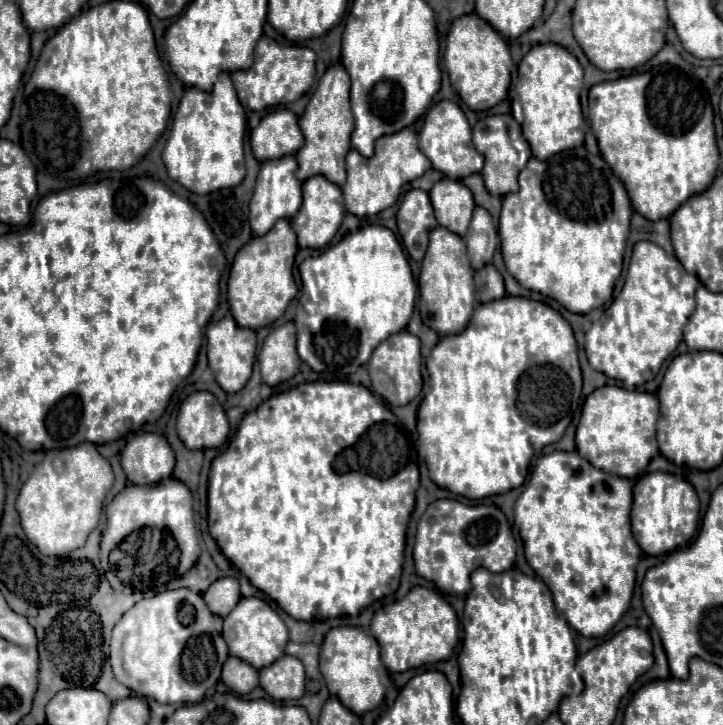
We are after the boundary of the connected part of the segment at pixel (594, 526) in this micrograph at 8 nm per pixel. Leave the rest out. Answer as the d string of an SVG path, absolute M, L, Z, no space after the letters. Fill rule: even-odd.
M576 450L540 456L530 482L516 500L514 516L518 520L520 538L524 540L528 564L540 574L544 584L548 584L556 612L586 638L604 636L630 606L636 584L636 564L642 554L630 532L630 508L632 480L594 468Z

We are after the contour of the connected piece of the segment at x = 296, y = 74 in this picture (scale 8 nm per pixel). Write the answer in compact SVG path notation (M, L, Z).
M262 36L256 42L252 68L232 72L232 82L244 108L264 110L278 104L290 104L300 96L304 96L312 88L314 74L316 74L316 54L310 48L280 46L276 40Z

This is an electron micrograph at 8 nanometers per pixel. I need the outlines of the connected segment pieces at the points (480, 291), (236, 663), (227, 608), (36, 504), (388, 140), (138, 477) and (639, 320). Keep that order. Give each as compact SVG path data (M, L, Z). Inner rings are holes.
M492 264L484 266L482 270L476 270L474 282L476 282L476 296L480 302L492 302L506 296L504 280Z
M230 656L222 668L222 682L236 694L250 694L258 686L258 670L248 662Z
M218 578L204 594L204 602L218 616L228 616L232 608L240 602L240 586L236 578Z
M94 444L48 450L44 460L32 470L16 500L16 512L28 540L46 556L60 556L82 548L88 534L98 526L102 502L114 484L110 462L100 456Z
M404 128L392 136L382 136L380 140L376 140L376 152L372 158L364 158L356 150L350 150L346 160L348 180L342 186L344 206L354 216L374 216L394 206L402 188L420 178L428 168L428 158L418 148L418 134L414 132L414 128Z
M140 432L132 436L122 450L122 468L130 484L156 484L156 480L164 480L164 476L172 476L174 470L174 452L164 436Z
M652 242L634 244L622 292L586 334L586 356L594 370L620 380L626 388L654 380L664 360L674 354L682 340L682 328L696 308L694 292L700 280Z

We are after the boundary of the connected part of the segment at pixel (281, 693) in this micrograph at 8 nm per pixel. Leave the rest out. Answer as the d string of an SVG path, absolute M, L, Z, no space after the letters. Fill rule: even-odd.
M282 656L260 670L260 686L274 700L296 700L304 696L304 666L294 656Z

